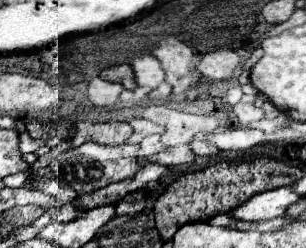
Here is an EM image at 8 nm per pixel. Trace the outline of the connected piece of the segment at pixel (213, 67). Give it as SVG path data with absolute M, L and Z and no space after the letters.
M220 48L220 50L214 50L214 52L208 52L204 54L204 58L198 62L198 72L208 76L208 78L214 78L214 80L224 80L228 78L236 68L240 66L240 56L234 52L234 50L226 50L226 48Z

